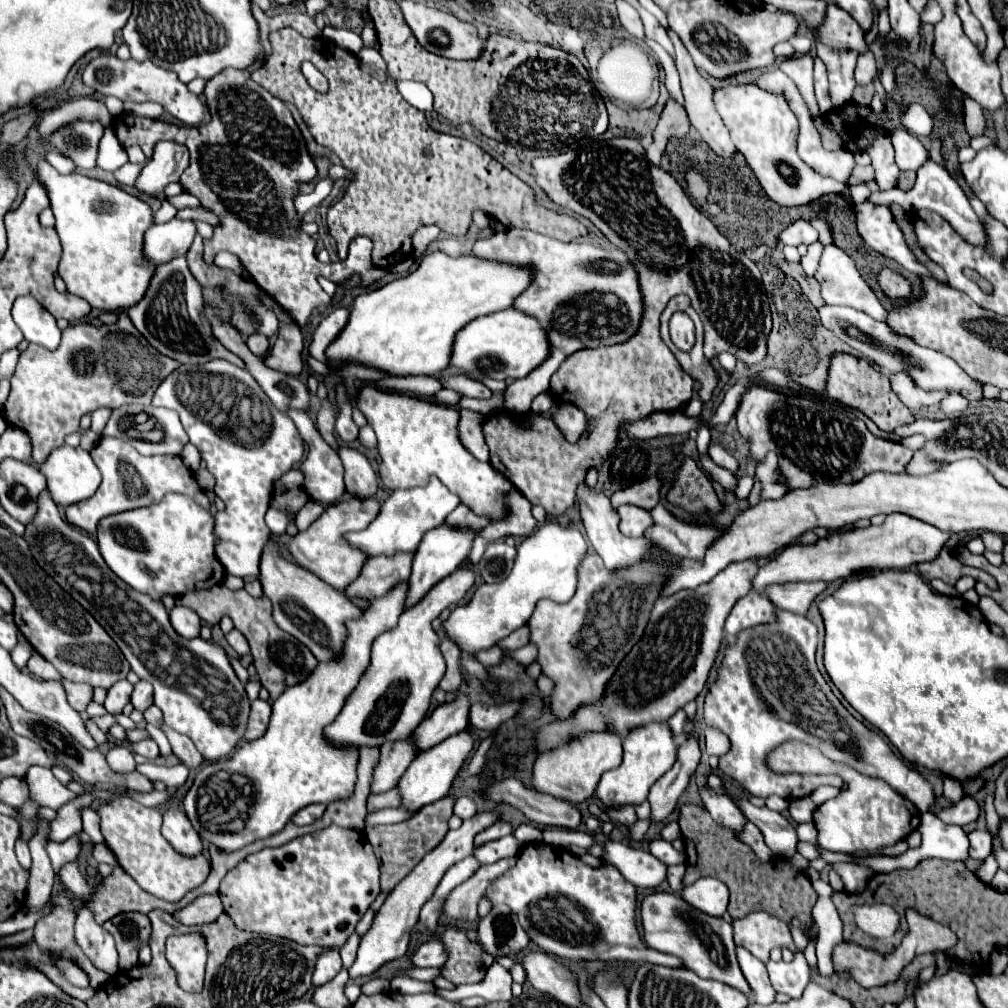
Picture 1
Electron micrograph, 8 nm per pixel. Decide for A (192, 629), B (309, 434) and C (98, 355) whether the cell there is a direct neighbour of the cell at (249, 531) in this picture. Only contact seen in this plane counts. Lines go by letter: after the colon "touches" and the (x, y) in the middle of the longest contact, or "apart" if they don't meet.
A: apart
B: touches (296, 427)
C: touches (161, 383)

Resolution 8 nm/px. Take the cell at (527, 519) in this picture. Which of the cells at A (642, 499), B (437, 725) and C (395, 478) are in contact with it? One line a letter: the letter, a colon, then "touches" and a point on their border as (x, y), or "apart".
A: apart
B: apart
C: touches (509, 508)

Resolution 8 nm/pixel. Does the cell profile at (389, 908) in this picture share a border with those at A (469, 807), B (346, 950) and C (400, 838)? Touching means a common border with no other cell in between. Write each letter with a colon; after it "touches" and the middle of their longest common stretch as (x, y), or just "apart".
A: touches (471, 817)
B: touches (356, 953)
C: touches (418, 862)

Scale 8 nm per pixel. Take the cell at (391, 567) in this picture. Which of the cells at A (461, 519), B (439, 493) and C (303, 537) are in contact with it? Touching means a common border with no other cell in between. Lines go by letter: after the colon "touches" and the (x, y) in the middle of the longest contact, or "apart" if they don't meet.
A: apart
B: touches (389, 556)
C: touches (357, 577)

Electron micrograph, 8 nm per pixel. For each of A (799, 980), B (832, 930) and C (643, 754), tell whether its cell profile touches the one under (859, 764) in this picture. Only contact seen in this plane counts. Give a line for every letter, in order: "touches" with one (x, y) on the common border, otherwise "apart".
A: apart
B: apart
C: apart

